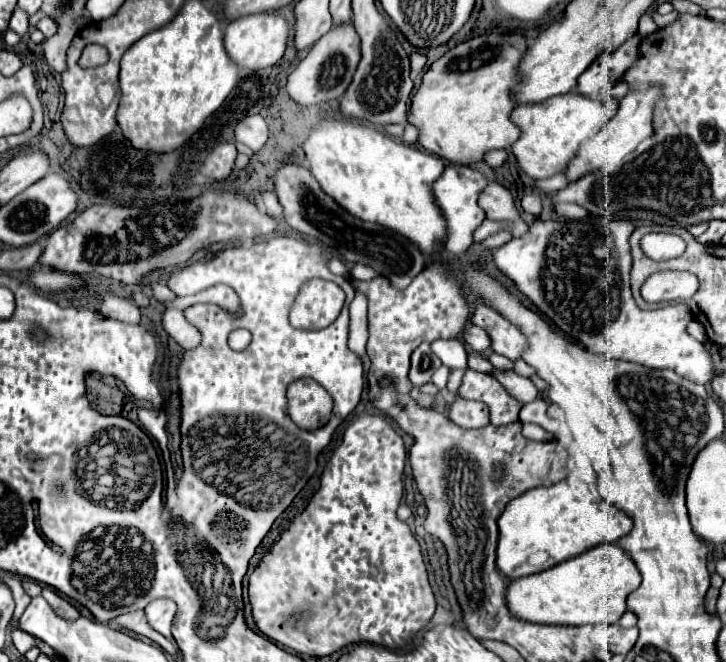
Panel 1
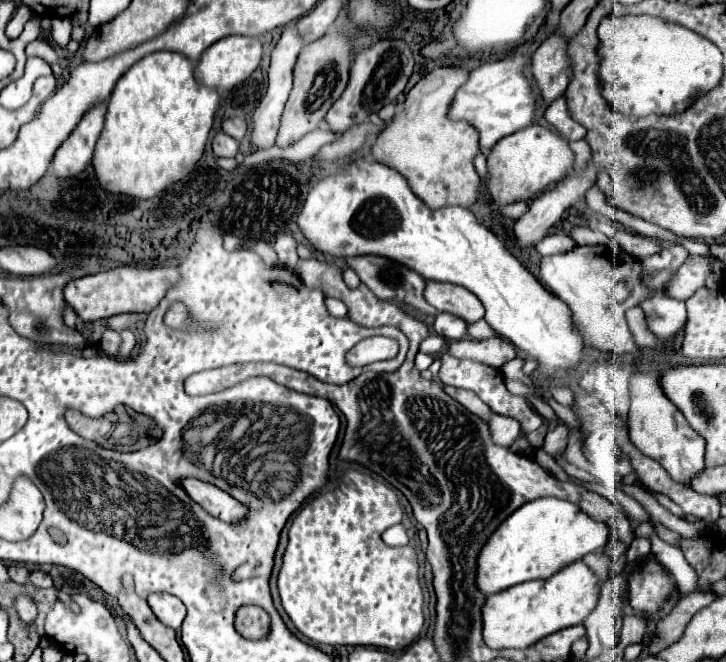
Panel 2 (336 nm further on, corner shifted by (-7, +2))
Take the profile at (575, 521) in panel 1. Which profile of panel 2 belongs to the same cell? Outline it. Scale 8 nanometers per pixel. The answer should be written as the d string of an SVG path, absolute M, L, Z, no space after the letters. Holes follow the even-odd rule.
M540 497L528 501L494 531L484 551L480 551L480 591L492 595L524 581L548 579L568 563L604 549L612 535L610 529L608 523L592 519L566 499Z

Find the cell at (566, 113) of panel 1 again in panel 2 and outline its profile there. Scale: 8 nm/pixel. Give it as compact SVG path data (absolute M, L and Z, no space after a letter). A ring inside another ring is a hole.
M534 123L512 135L506 135L488 155L490 177L486 181L486 193L492 197L494 213L498 213L496 209L500 205L534 199L546 187L556 185L564 175L568 175L568 171L572 171L572 165L574 151L570 149L570 141L552 127Z

